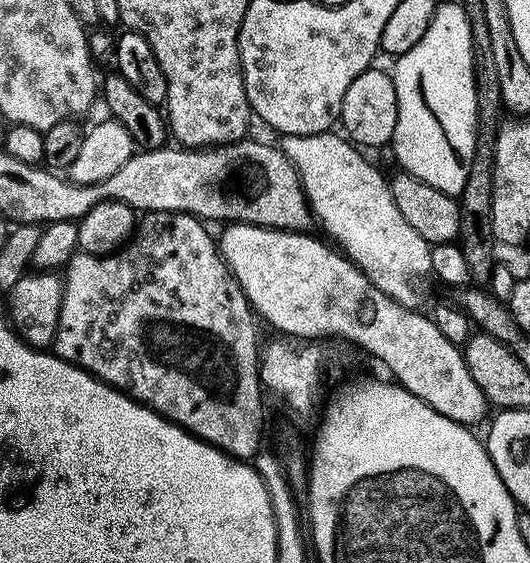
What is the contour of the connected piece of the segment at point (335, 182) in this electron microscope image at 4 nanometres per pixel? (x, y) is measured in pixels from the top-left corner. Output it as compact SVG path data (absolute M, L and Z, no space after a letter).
M336 133L286 135L280 140L279 148L294 163L312 214L341 245L340 250L348 260L399 306L422 310L425 301L421 294L422 280L431 273L432 246L402 218L386 175L384 177L358 146Z

